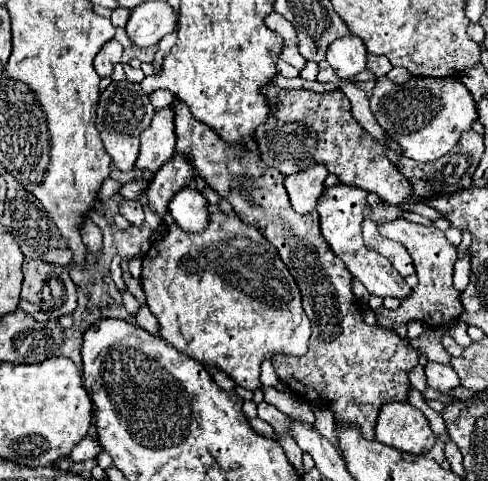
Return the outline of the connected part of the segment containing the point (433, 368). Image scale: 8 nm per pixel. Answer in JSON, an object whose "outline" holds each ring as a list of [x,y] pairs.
{"outline":[[[428,362],[424,366],[424,374],[426,374],[426,384],[432,386],[434,390],[446,394],[448,390],[456,388],[460,384],[456,372],[452,370],[450,364],[440,364],[440,362]]]}

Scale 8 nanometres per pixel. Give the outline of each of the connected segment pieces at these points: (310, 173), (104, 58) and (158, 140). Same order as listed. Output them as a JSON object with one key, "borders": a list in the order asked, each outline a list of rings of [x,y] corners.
{"borders":[[[[314,164],[302,172],[286,176],[284,186],[290,196],[290,204],[298,214],[310,214],[324,190],[324,180],[328,176],[326,166]]],[[[110,40],[106,42],[106,46],[96,54],[94,60],[94,68],[98,72],[100,78],[108,78],[114,72],[114,66],[120,62],[122,58],[122,46],[118,40]]],[[[170,106],[162,108],[156,112],[152,124],[148,130],[142,132],[140,140],[140,156],[136,160],[138,170],[148,170],[148,172],[158,172],[170,156],[174,156],[174,146],[176,146],[176,134],[174,134],[174,112]]]]}

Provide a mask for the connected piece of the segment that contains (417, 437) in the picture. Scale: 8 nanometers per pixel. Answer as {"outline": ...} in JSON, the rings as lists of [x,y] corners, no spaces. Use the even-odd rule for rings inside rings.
{"outline":[[[390,402],[382,406],[376,420],[376,440],[402,452],[426,454],[434,446],[436,436],[422,410],[408,402]]]}

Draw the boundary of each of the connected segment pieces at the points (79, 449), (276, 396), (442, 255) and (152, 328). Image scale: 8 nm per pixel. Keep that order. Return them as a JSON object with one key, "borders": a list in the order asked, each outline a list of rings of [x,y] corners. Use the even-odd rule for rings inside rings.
{"borders":[[[[86,436],[84,440],[80,440],[80,444],[76,448],[72,448],[70,460],[72,462],[84,462],[84,460],[96,458],[98,452],[102,452],[102,446],[98,444],[96,436]]],[[[260,386],[260,390],[264,392],[264,402],[272,404],[274,408],[278,408],[284,414],[288,414],[290,418],[314,424],[314,414],[312,414],[310,406],[306,404],[306,400],[294,396],[292,392],[278,392],[278,390],[266,388],[266,386]]],[[[402,218],[380,224],[380,234],[392,240],[398,240],[406,246],[408,254],[414,260],[414,268],[418,274],[418,286],[414,288],[412,296],[402,300],[398,310],[376,310],[376,316],[384,328],[394,328],[394,324],[408,324],[412,320],[424,322],[426,326],[448,326],[452,320],[456,320],[462,314],[462,302],[460,294],[452,284],[454,274],[454,262],[456,262],[456,248],[446,240],[444,232],[434,226],[420,226],[414,222],[406,222]]],[[[142,306],[142,308],[138,310],[138,314],[136,314],[136,324],[138,324],[140,328],[144,328],[146,332],[150,332],[150,334],[158,334],[158,320],[156,320],[156,316],[148,310],[148,306]]]]}

